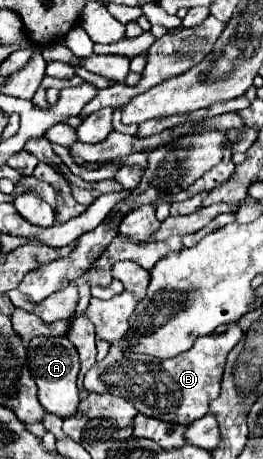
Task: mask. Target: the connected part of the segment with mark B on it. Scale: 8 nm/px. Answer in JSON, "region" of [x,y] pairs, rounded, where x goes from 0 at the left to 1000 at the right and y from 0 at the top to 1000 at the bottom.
{"region":[[[886,708],[833,734],[757,734],[734,747],[734,760],[658,782],[589,782],[567,773],[483,769],[475,739],[460,739],[452,747],[422,752],[407,778],[384,791],[361,791],[354,804],[331,808],[316,839],[338,856],[392,856],[407,847],[430,861],[483,865],[544,904],[620,913],[635,922],[711,926],[779,908],[795,874],[833,865],[856,782],[871,765],[909,747],[916,730],[916,717]]]}

